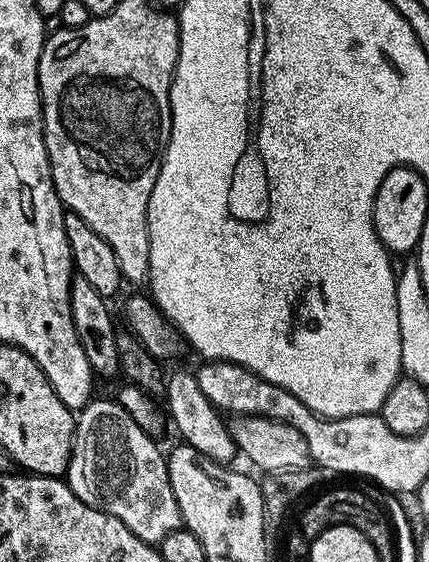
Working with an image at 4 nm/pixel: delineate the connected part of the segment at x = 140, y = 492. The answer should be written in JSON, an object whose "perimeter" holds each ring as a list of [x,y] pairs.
{"perimeter":[[[92,399],[78,411],[65,481],[77,500],[109,516],[117,516],[117,520],[121,520],[121,524],[125,524],[133,536],[143,542],[157,544],[169,536],[169,532],[180,529],[183,520],[169,484],[167,459],[156,445],[158,443],[137,426],[125,409],[115,400],[109,400]]]}

